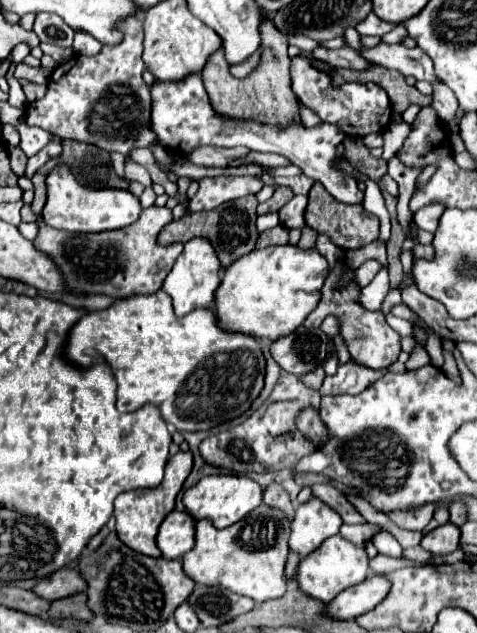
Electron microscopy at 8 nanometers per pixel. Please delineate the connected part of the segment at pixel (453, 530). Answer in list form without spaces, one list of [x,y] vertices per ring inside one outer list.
[[[452,522],[444,524],[444,526],[438,526],[436,530],[428,532],[424,538],[422,538],[422,548],[432,552],[434,556],[444,556],[444,554],[450,554],[458,548],[460,544],[460,528]]]

